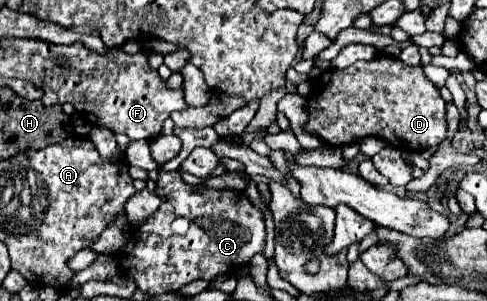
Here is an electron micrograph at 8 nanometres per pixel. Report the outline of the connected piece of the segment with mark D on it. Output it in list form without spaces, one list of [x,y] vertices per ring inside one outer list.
[[[378,54],[368,62],[360,60],[344,70],[326,70],[312,82],[304,130],[332,146],[358,144],[366,136],[378,136],[402,152],[422,152],[430,146],[438,146],[446,136],[446,102],[438,88],[426,78],[422,66],[406,66],[400,58]]]

